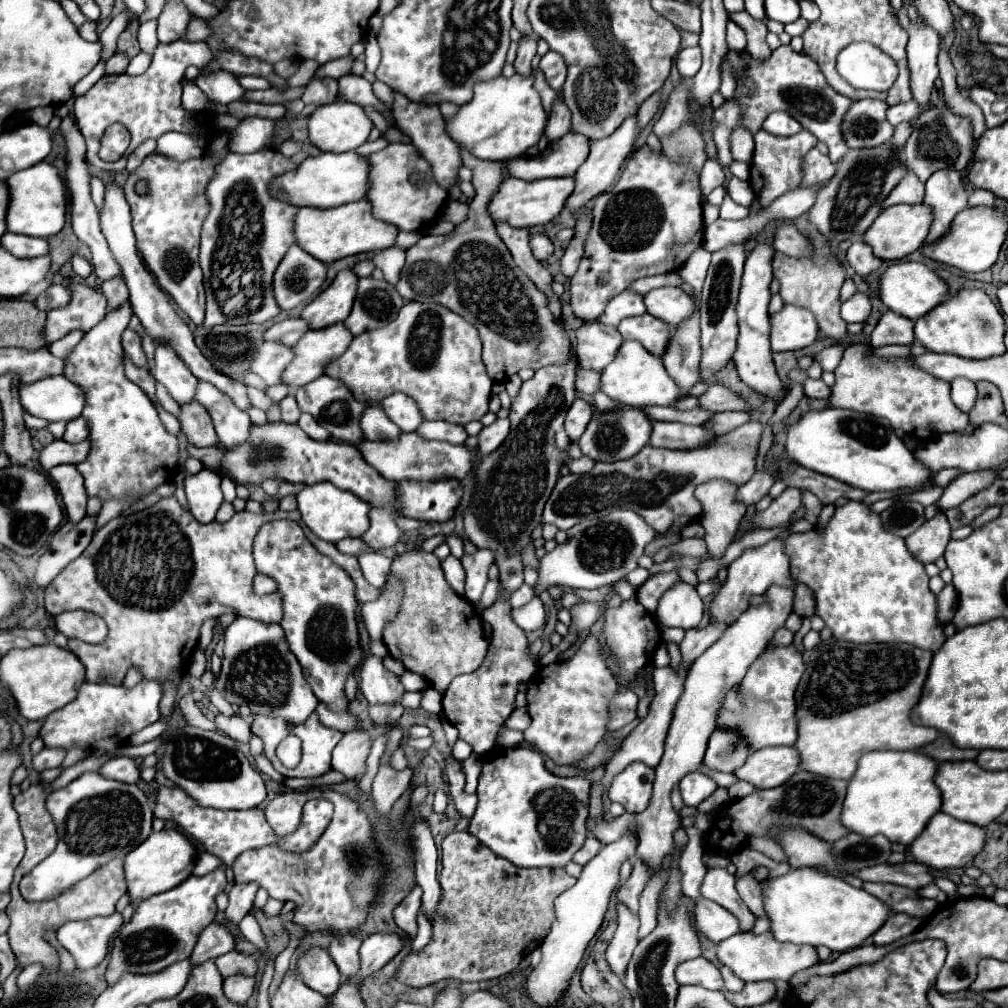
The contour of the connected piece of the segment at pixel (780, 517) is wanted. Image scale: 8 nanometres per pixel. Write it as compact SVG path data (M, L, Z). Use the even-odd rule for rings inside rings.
M785 488L783 494L779 498L775 498L765 512L753 516L753 526L761 526L761 528L791 526L791 518L801 508L801 504L803 504L801 490Z

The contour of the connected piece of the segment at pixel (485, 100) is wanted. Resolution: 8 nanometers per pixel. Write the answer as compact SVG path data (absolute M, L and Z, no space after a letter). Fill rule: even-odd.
M515 74L511 78L499 76L489 82L475 84L475 96L469 104L447 120L451 138L463 144L479 160L513 160L521 158L531 146L539 142L547 126L547 112L541 96L533 86L533 76Z

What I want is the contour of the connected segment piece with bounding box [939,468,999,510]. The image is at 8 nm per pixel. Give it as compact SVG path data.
M993 468L993 470L981 470L981 472L965 472L965 474L961 474L959 478L955 478L955 480L945 488L943 496L939 498L939 508L941 508L941 510L953 508L953 506L961 504L963 500L967 500L969 496L973 496L975 492L979 492L979 490L987 488L987 486L997 478L997 476L995 476L995 472L997 472L997 470L999 470L999 468Z

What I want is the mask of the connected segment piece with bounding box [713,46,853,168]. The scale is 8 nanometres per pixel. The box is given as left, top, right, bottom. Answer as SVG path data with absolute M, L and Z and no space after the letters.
M779 46L777 50L771 52L767 60L753 60L745 52L745 62L749 64L749 76L753 76L753 84L757 84L757 92L753 92L753 96L745 96L741 88L735 88L737 104L727 100L723 106L715 110L715 120L719 126L715 128L713 134L715 134L721 166L729 168L733 162L733 156L729 150L729 132L737 128L737 124L741 124L743 128L749 128L749 132L757 132L765 122L765 118L775 110L789 112L805 130L815 134L817 140L825 142L829 146L829 158L833 160L833 164L837 164L837 160L841 160L841 156L845 156L845 152L849 150L841 138L841 120L853 102L837 94L825 82L819 66L813 64L813 60L807 54L793 52L791 46Z

